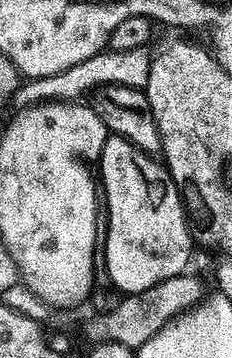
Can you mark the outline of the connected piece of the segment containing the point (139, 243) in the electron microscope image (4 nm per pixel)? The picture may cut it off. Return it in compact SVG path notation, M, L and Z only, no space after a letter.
M109 136L97 163L97 174L105 199L105 241L101 258L107 261L112 284L128 296L141 294L161 281L182 275L191 258L193 234L179 188L166 165L148 151L138 150L128 138Z

